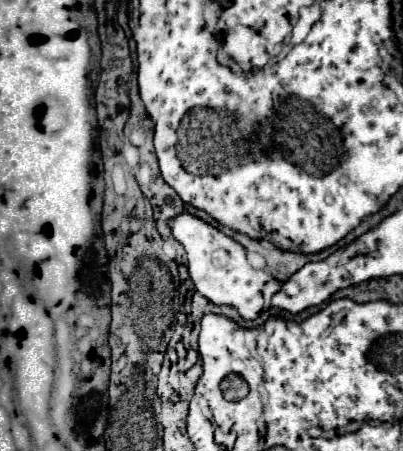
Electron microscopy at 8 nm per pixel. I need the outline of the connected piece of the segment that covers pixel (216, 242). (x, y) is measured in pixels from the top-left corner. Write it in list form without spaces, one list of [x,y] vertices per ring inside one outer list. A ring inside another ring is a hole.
[[[180,214],[172,222],[174,238],[184,246],[188,256],[188,272],[196,290],[214,304],[232,306],[244,320],[256,320],[264,310],[264,284],[258,282],[258,270],[246,260],[246,250],[230,236],[218,232],[196,216]]]

